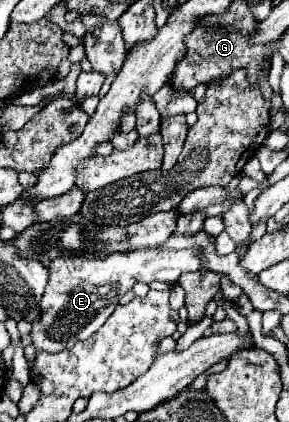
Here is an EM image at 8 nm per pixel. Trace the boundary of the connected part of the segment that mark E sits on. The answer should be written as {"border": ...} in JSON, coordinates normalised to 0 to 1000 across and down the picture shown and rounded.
{"border":[[[478,590],[443,600],[381,600],[360,614],[277,614],[277,609],[194,609],[173,618],[173,661],[131,713],[131,756],[111,765],[111,813],[125,827],[201,836],[221,813],[215,799],[277,799],[284,808],[332,789],[360,761],[394,742],[422,699],[464,680],[464,671],[526,671],[609,661],[637,642],[685,642],[678,595],[554,595]]]}

